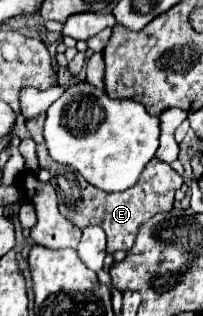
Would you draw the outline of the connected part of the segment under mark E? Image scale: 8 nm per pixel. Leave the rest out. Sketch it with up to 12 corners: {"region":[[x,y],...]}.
{"region":[[44,114],[26,128],[62,214],[100,226],[108,254],[172,210],[182,176],[154,158],[124,192],[102,192],[46,154]]}

